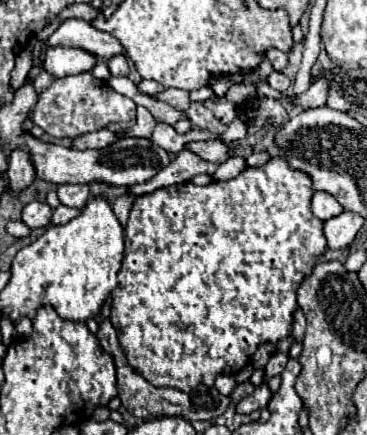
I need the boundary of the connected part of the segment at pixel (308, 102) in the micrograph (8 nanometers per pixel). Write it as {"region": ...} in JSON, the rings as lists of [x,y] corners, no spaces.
{"region":[[[320,76],[310,84],[308,92],[304,92],[300,98],[290,98],[290,102],[294,106],[302,106],[304,110],[320,108],[326,104],[326,90],[328,90],[328,78]]]}

